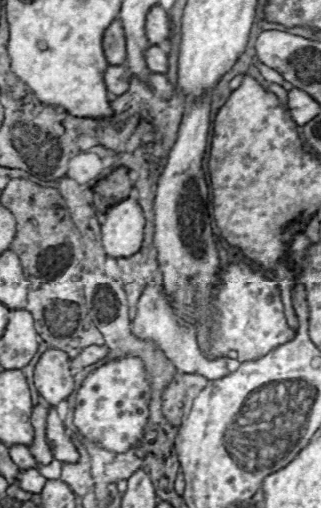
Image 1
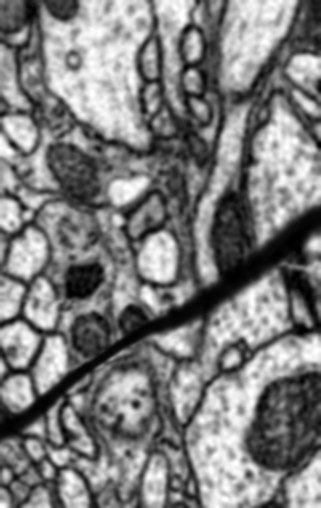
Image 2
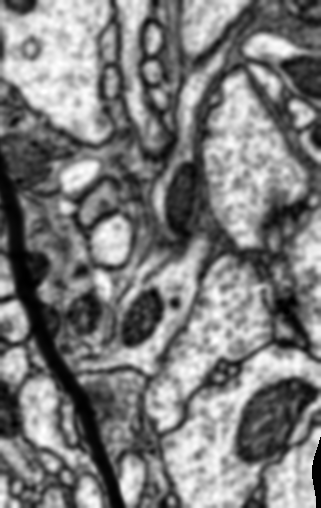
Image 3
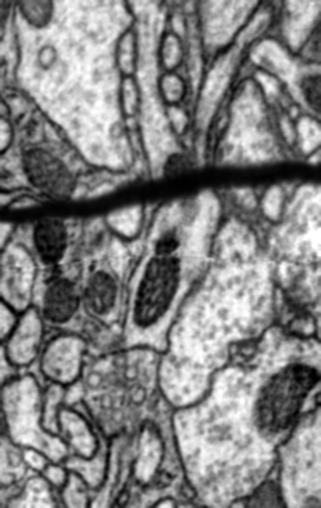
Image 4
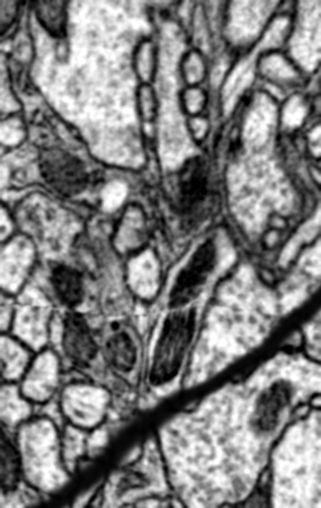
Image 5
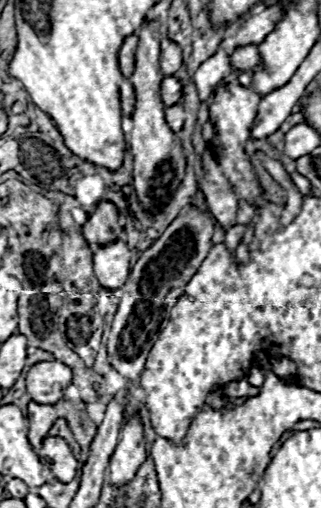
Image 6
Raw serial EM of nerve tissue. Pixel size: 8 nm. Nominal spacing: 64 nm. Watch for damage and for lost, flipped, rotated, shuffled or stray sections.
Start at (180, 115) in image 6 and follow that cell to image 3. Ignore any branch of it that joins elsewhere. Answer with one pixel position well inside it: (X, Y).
(160, 100)

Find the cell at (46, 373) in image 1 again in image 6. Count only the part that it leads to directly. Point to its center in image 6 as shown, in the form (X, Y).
(47, 382)

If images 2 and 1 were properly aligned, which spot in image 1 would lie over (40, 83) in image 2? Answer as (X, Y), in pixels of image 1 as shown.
(10, 69)

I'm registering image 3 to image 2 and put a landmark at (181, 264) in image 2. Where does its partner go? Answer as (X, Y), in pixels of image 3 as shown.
(133, 238)

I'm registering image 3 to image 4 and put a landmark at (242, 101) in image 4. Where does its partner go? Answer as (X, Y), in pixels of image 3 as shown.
(231, 85)

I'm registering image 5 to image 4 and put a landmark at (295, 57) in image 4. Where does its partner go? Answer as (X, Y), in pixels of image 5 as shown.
(309, 72)

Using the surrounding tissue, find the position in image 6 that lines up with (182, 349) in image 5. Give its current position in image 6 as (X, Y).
(148, 337)

